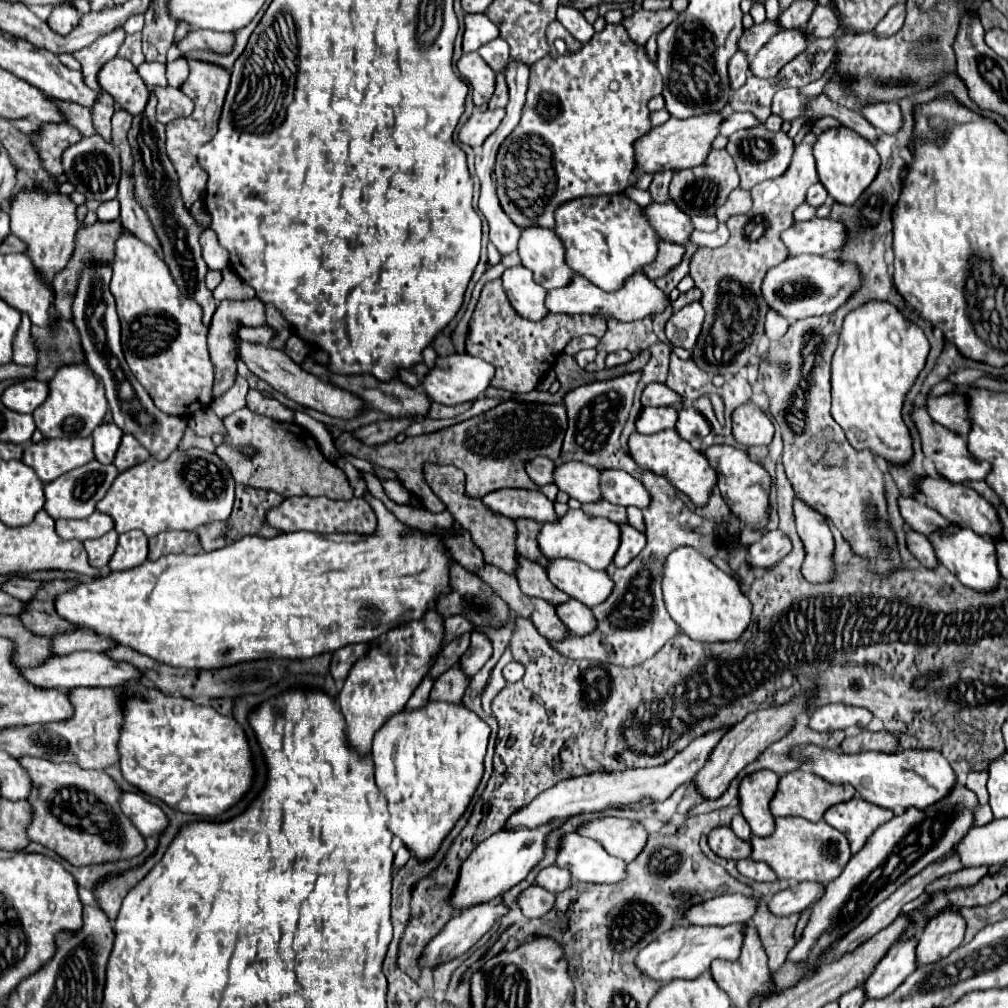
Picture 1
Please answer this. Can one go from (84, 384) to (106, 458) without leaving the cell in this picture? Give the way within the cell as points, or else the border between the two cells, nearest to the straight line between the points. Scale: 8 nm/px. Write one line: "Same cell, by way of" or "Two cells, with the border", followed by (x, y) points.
Two cells, with the border (92, 436), (92, 433), (103, 423)

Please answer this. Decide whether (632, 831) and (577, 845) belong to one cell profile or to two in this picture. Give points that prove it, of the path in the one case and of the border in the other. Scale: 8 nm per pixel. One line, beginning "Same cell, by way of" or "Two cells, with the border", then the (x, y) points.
Two cells, with the border (578, 833), (581, 836), (585, 835), (593, 840), (597, 840), (611, 856), (620, 858), (628, 863)

